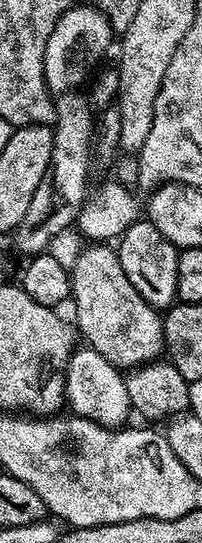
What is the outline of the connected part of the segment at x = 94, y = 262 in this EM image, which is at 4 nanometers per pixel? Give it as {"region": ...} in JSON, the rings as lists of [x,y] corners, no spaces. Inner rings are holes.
{"region":[[[96,241],[70,263],[72,277],[71,306],[76,306],[75,326],[83,342],[93,347],[110,365],[135,369],[159,360],[165,354],[164,321],[161,312],[152,307],[130,285],[130,277],[122,273],[117,248]]]}

